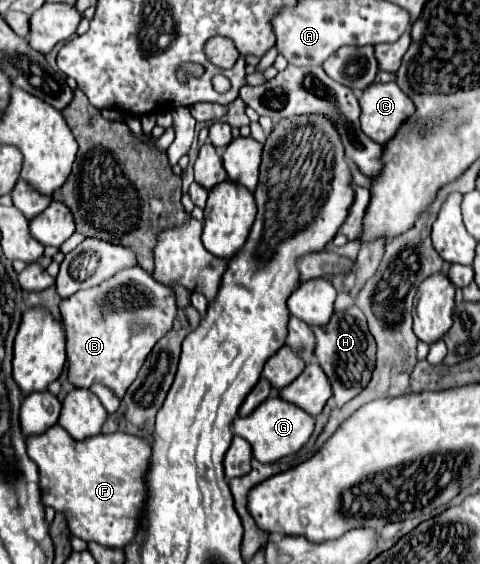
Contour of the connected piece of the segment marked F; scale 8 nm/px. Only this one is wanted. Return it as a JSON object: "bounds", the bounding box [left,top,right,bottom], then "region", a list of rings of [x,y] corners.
{"bounds":[27,424,151,548],"region":[[[59,424],[27,438],[27,454],[39,468],[41,502],[61,512],[73,536],[123,548],[135,538],[145,504],[145,472],[151,446],[139,436],[113,432],[75,440]]]}

